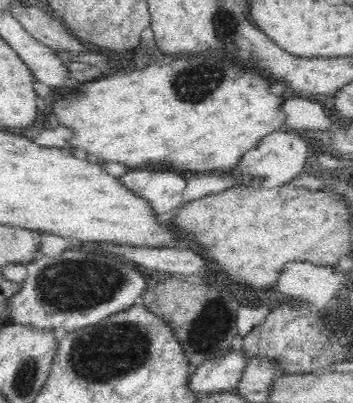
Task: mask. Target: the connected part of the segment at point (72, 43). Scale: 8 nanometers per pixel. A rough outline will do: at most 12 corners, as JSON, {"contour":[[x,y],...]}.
{"contour":[[36,6],[10,12],[36,40],[55,51],[88,52],[84,42]]}

